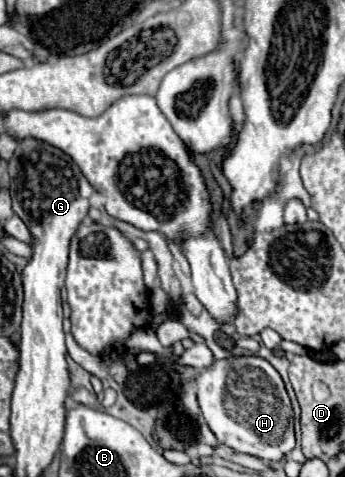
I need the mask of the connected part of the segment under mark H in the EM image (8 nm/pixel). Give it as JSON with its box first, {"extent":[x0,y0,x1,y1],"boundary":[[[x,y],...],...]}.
{"extent":[197,357,295,461],"boundary":[[[231,357],[223,361],[215,361],[213,367],[205,369],[197,377],[199,387],[199,407],[201,413],[215,433],[217,441],[231,447],[237,453],[247,453],[259,457],[263,461],[281,461],[295,447],[295,431],[293,431],[293,407],[287,397],[285,385],[279,373],[259,357]]]}

